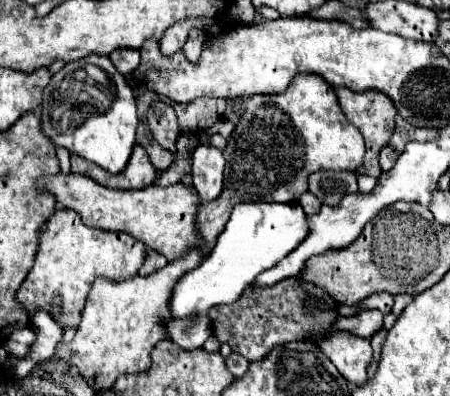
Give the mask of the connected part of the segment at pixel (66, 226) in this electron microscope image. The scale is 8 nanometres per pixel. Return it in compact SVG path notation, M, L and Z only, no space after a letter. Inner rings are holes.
M57 209L49 221L45 221L39 229L39 249L35 255L35 265L27 273L27 279L17 291L17 303L23 305L29 319L37 311L51 313L53 297L61 297L59 317L55 319L59 327L77 327L81 321L81 311L91 289L91 283L97 277L105 277L111 281L125 281L137 275L139 267L145 259L145 245L141 241L113 231L101 231L87 227L79 221L77 213L69 209ZM49 259L49 265L47 265Z

